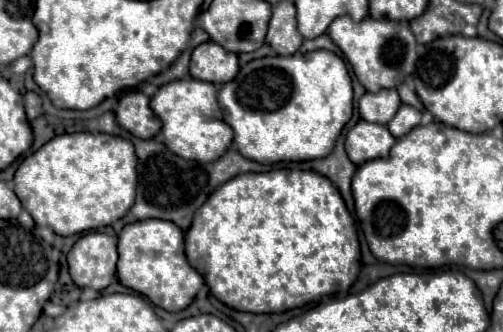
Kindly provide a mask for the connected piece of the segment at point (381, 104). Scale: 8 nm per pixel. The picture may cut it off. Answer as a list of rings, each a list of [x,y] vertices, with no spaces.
[[[394,88],[380,90],[376,94],[366,92],[358,104],[360,116],[364,120],[376,122],[376,124],[388,124],[398,108],[400,108],[400,96]]]

